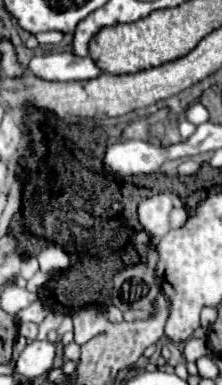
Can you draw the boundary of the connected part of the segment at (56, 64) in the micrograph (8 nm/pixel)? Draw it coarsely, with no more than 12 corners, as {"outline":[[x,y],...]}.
{"outline":[[36,56],[30,72],[50,82],[104,74],[90,56]]}

